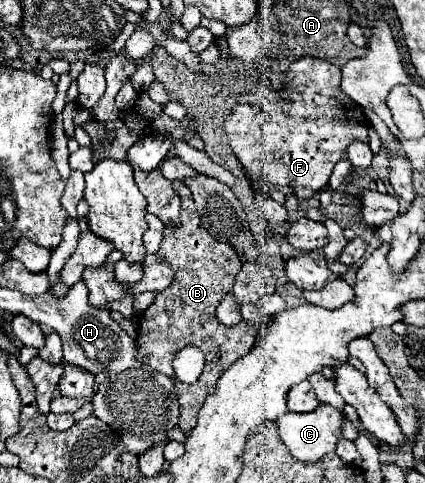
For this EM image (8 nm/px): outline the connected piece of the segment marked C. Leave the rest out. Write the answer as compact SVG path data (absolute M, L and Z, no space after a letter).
M321 404L317 410L307 412L307 414L293 414L287 412L285 416L281 416L277 420L277 428L279 428L279 436L283 440L283 444L289 448L289 452L301 460L301 462L317 462L321 460L325 454L335 452L337 442L343 438L341 428L343 428L343 414L341 410Z

